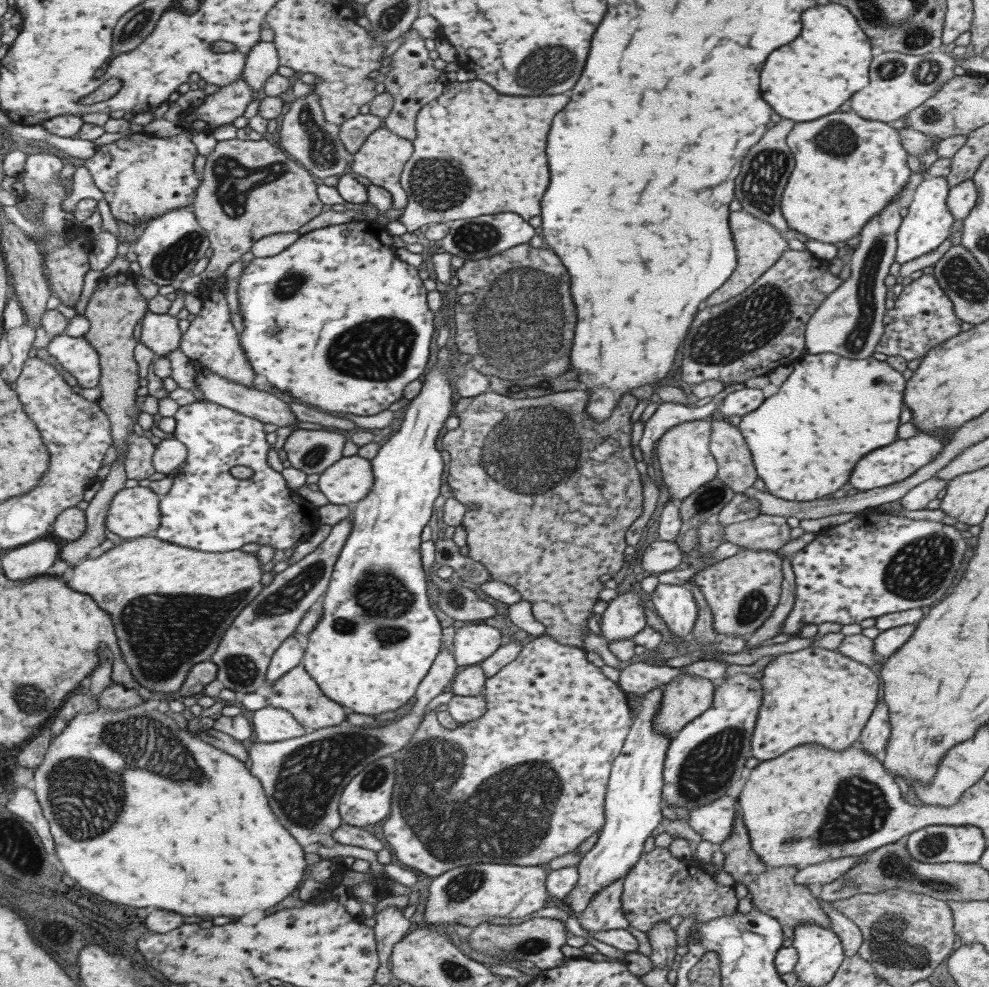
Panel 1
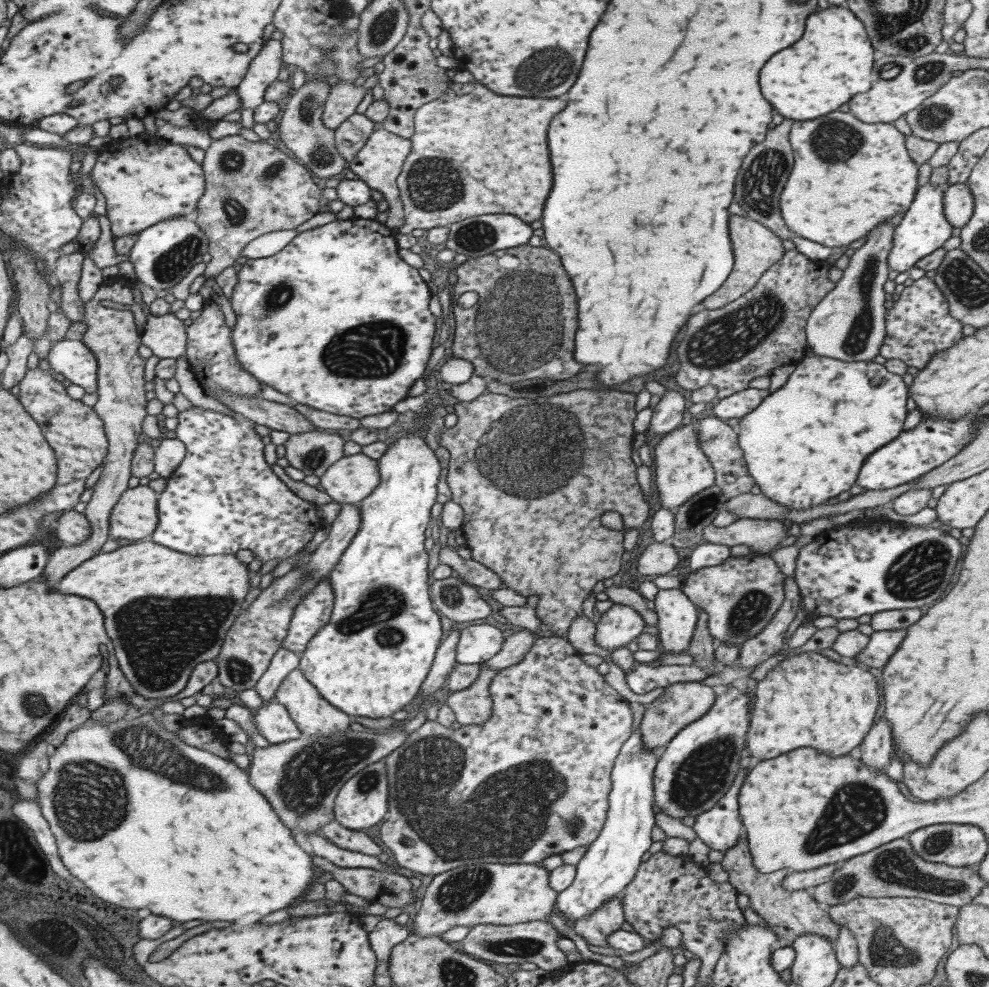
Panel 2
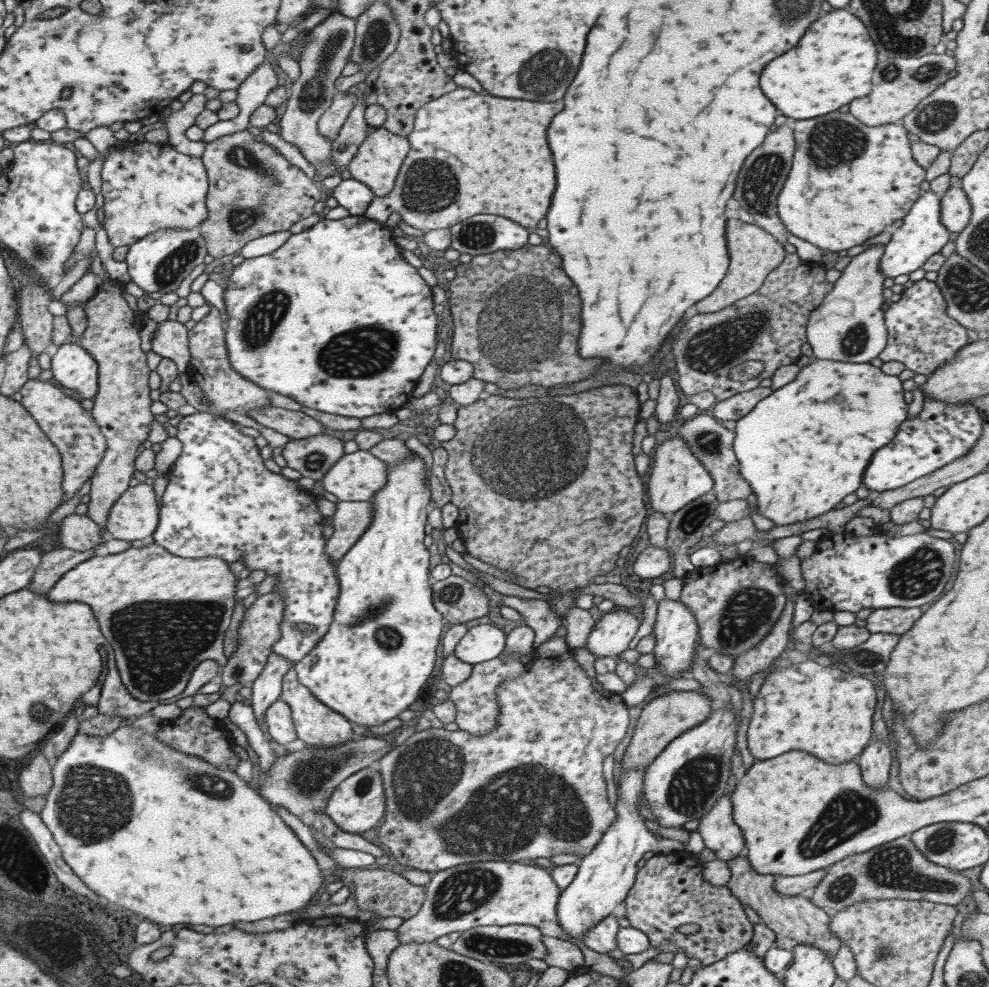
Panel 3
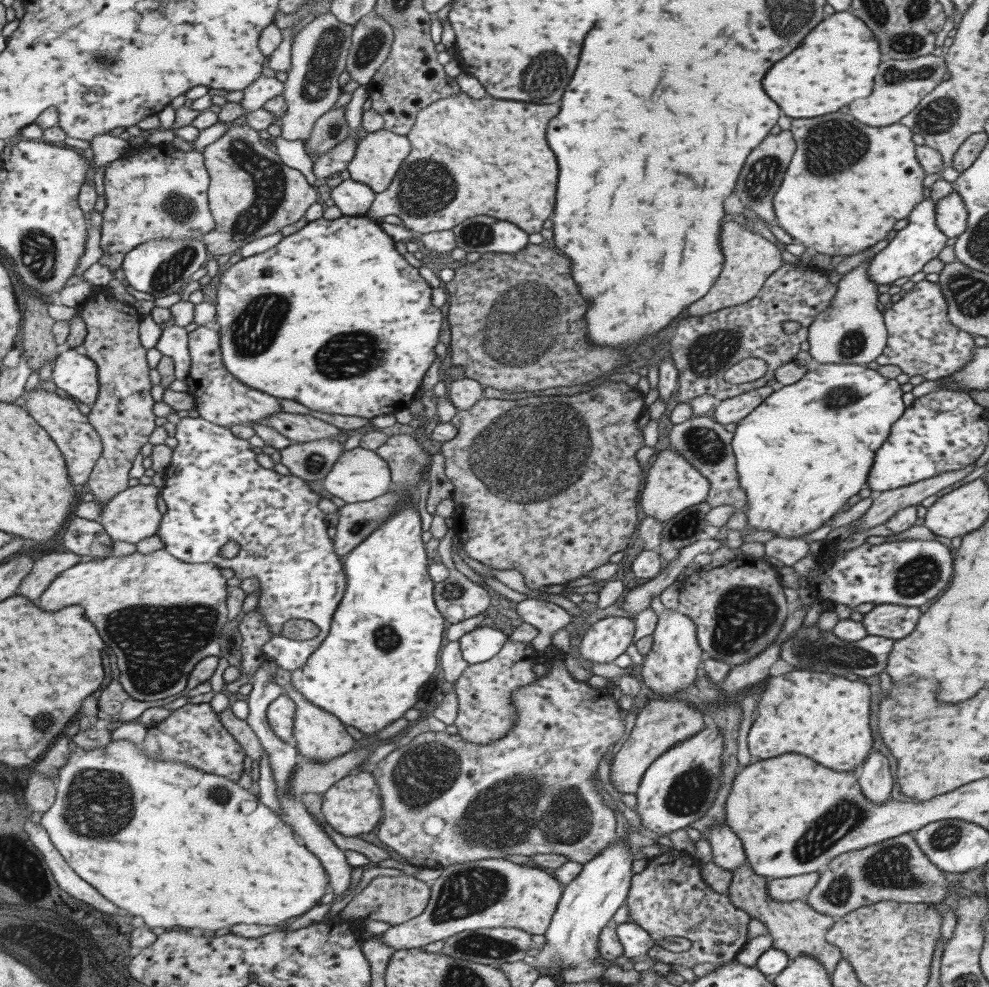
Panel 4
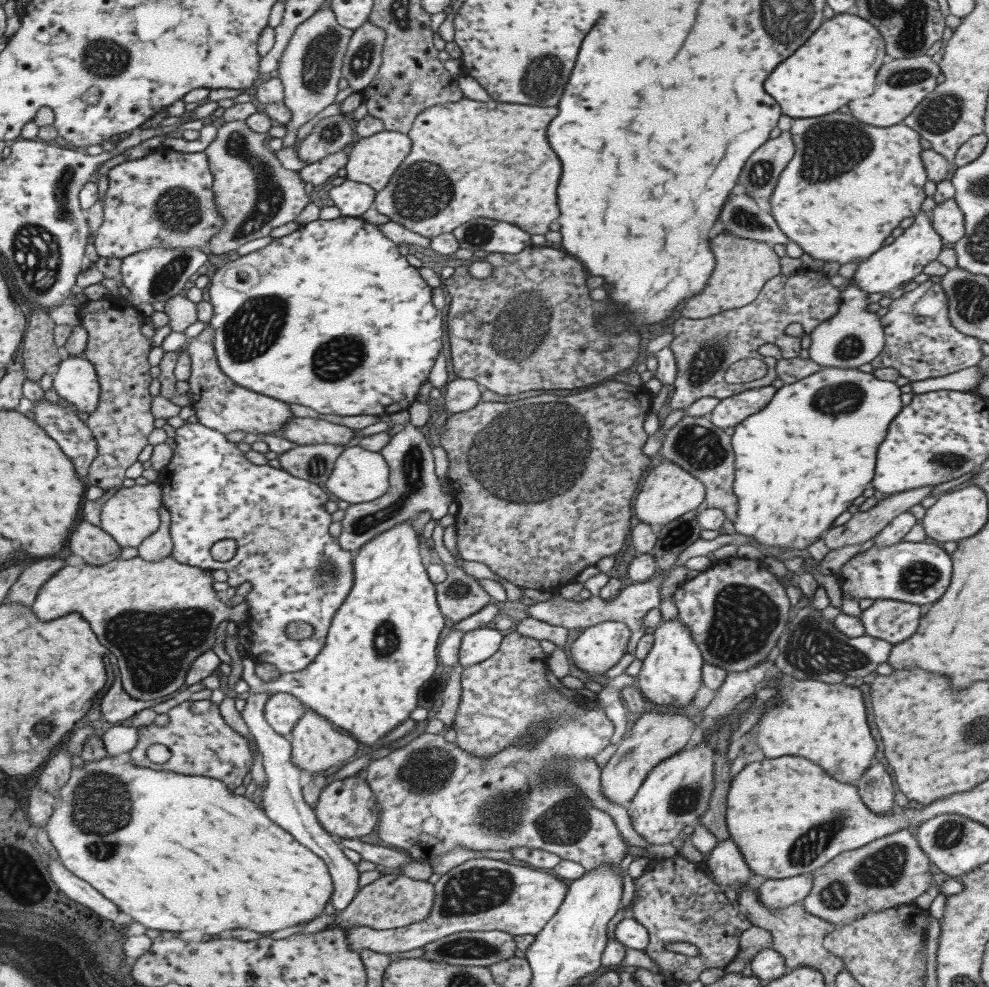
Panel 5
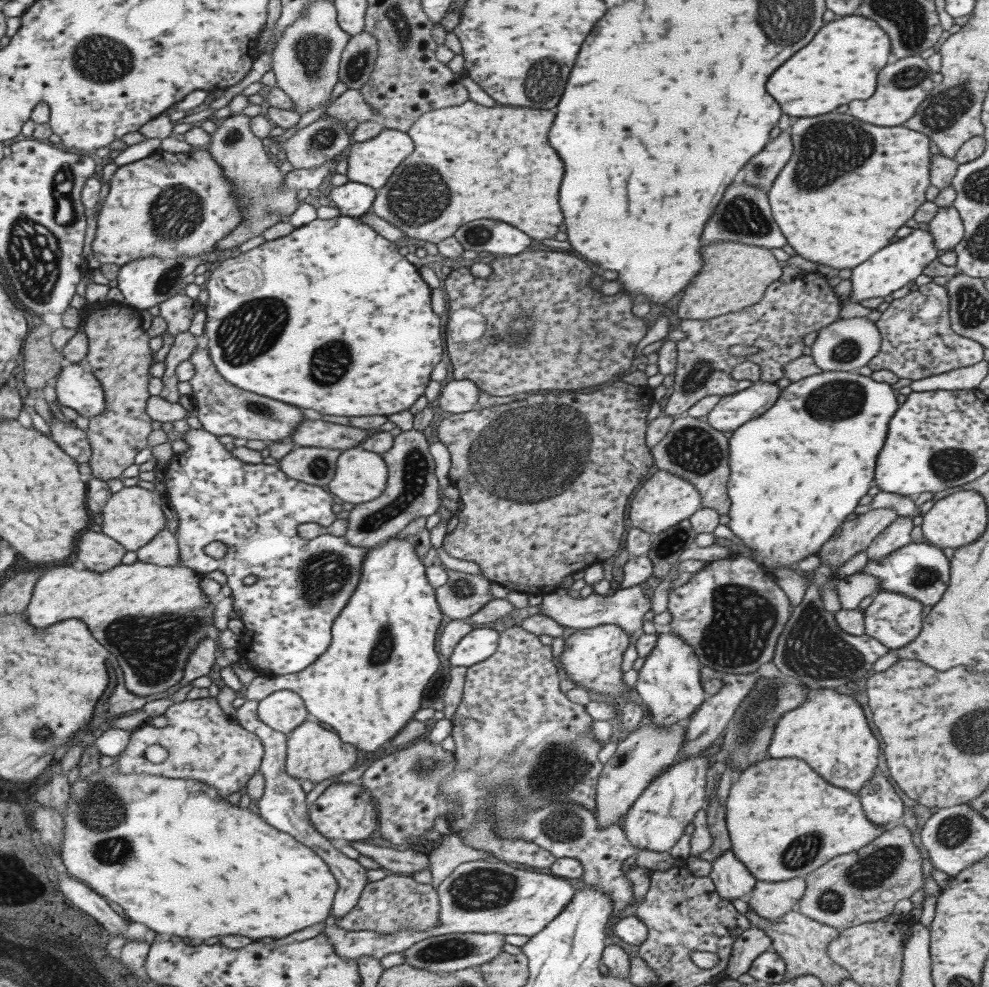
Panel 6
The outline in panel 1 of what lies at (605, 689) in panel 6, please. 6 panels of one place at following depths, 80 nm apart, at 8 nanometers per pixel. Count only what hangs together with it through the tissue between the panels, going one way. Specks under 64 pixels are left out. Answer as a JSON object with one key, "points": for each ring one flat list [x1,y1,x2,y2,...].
{"points":[[625,591,608,602,607,607,600,614,600,636,608,643,612,640,632,638,642,628,645,628,645,614,640,601,648,604,648,597,643,592]]}

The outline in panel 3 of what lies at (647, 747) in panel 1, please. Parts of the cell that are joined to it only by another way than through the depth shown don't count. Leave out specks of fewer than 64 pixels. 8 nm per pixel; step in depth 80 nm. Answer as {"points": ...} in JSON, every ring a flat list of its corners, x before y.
{"points":[[624,760,620,761,621,777,619,791,616,792,614,821,598,840,597,846,591,853,580,857,574,880,563,889,556,904,557,925,561,931,567,933,577,942,583,941,584,934,595,927,603,918,621,909,622,903,629,889,635,881,637,862,645,852,654,851,655,854,673,855,685,850,681,842,673,839,656,840,649,831,641,816,637,813,635,800,642,798,642,780,646,768,624,768]]}

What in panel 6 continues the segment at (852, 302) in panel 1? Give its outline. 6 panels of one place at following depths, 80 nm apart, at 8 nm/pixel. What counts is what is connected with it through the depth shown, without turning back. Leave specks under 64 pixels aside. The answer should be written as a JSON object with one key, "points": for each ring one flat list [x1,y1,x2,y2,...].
{"points":[[864,317,836,319,835,322,819,328,819,333,810,345,810,357,821,372,855,372,865,366,878,351,881,337,877,327]]}

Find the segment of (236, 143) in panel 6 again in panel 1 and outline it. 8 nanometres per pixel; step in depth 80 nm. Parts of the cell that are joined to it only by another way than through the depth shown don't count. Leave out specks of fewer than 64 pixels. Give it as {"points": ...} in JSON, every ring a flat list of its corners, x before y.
{"points":[[268,136,261,140,239,140,237,137,217,141,206,156,203,180,196,188,192,213,198,225,206,232,211,256,205,269,199,273,201,279,211,279,224,275,229,264,233,264,259,238,280,232,293,232,308,220,321,213,322,202,316,195,316,185,307,170,296,163,282,149,273,145]]}

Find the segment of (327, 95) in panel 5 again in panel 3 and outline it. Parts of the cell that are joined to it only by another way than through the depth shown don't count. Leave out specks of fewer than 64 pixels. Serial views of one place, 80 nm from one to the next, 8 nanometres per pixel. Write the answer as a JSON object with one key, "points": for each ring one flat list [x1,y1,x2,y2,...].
{"points":[[331,12,319,22,311,32,311,42,307,42,298,54,299,76,291,81,285,110,279,118,279,136,297,146,305,160,313,166,315,178,321,179,336,175,340,169,330,160,330,144,326,136,318,132,317,121,322,112,330,106,336,90,333,81,340,76,343,66,354,44,355,19,347,18,337,12]]}

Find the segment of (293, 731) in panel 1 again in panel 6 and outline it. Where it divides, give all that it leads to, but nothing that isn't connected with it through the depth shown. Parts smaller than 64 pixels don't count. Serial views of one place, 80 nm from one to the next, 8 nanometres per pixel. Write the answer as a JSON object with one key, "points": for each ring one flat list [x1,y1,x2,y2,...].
{"points":[[287,689,269,693,258,702,256,711,263,724,284,735,301,724,307,713,301,697]]}

